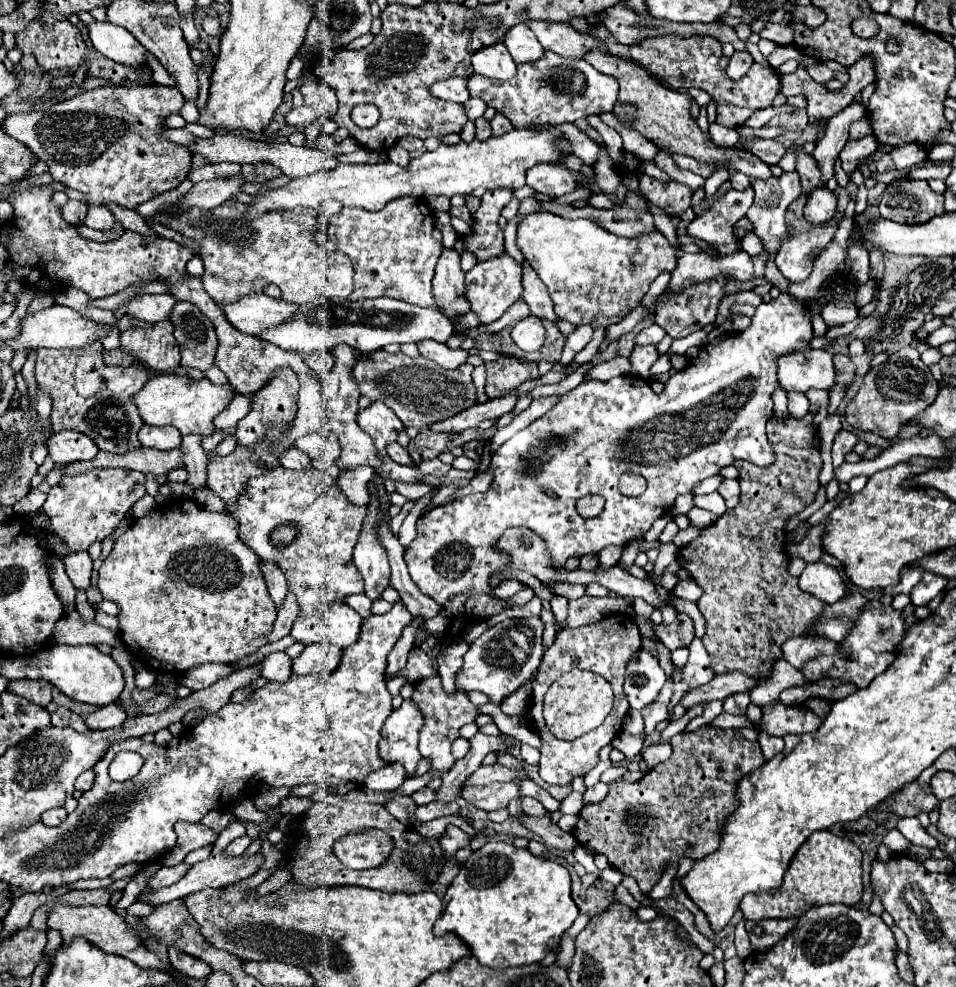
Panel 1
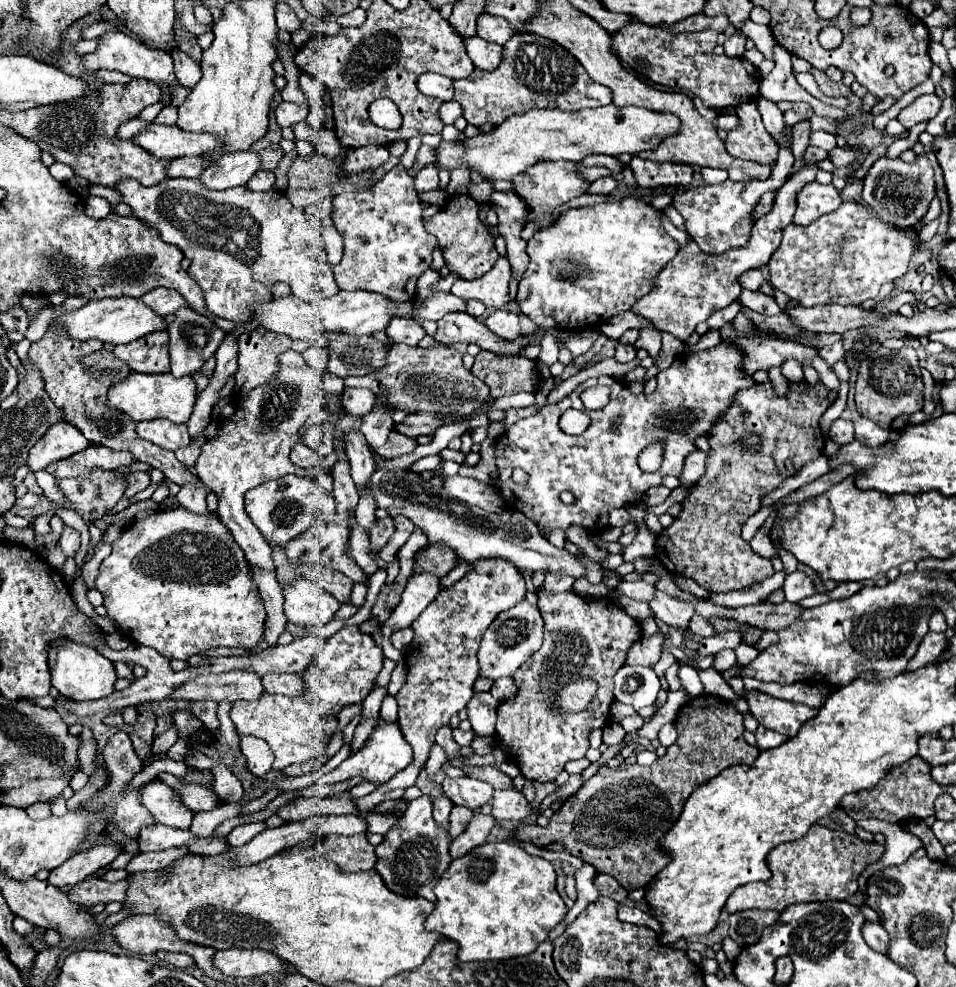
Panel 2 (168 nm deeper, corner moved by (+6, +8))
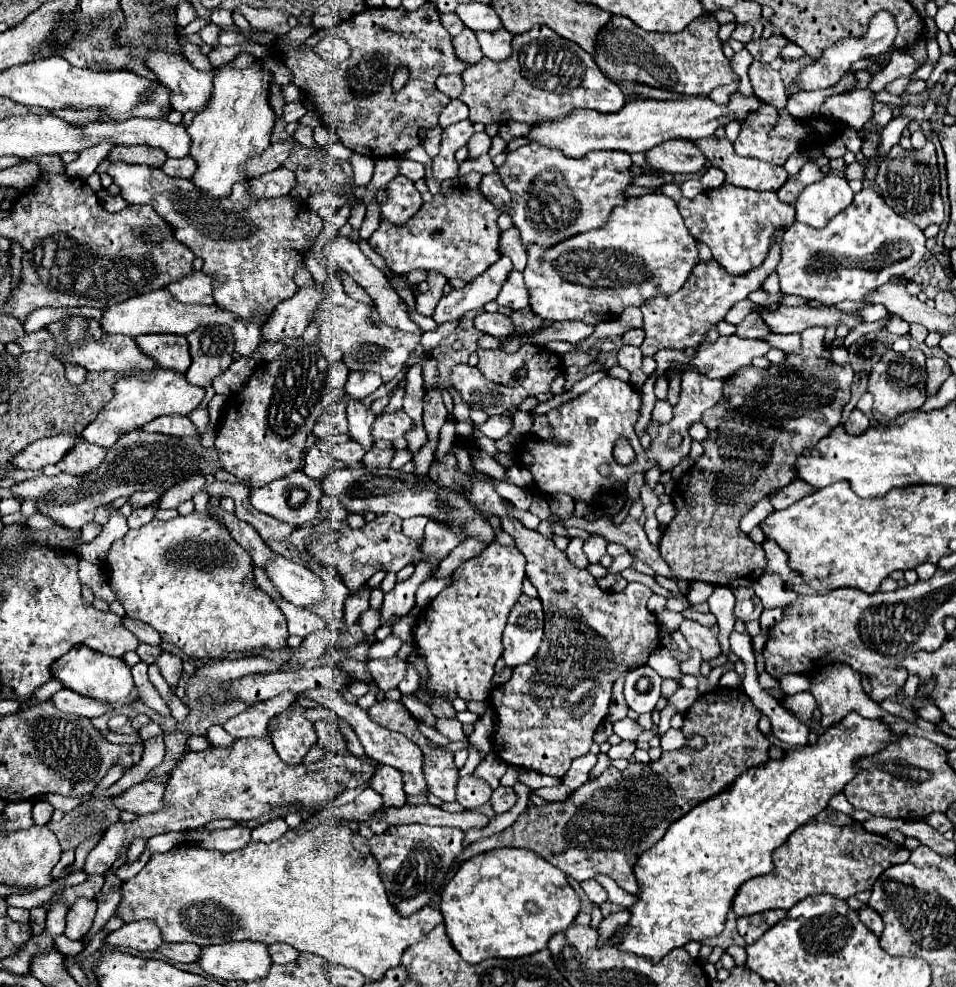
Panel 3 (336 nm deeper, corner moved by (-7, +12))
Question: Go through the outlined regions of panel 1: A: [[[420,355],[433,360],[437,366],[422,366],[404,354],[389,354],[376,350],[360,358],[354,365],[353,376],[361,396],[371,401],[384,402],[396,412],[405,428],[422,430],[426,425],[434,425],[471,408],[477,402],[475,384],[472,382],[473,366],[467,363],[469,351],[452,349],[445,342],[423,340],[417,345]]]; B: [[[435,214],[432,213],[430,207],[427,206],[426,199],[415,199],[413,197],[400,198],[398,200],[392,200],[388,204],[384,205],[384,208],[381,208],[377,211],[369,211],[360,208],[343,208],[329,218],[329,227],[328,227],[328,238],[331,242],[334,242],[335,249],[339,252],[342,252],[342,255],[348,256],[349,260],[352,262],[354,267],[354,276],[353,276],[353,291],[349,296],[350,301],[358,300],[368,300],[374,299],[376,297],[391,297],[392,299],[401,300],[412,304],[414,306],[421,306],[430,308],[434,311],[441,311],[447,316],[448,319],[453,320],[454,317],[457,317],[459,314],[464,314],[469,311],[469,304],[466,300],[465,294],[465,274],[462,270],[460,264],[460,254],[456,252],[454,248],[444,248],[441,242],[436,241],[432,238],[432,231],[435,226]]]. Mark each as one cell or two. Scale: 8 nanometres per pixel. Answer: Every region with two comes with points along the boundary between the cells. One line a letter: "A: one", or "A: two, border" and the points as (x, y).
A: two, border (467, 363), (461, 364), (457, 368), (437, 366)
B: two, border (442, 246), (430, 280), (433, 297), (441, 310)

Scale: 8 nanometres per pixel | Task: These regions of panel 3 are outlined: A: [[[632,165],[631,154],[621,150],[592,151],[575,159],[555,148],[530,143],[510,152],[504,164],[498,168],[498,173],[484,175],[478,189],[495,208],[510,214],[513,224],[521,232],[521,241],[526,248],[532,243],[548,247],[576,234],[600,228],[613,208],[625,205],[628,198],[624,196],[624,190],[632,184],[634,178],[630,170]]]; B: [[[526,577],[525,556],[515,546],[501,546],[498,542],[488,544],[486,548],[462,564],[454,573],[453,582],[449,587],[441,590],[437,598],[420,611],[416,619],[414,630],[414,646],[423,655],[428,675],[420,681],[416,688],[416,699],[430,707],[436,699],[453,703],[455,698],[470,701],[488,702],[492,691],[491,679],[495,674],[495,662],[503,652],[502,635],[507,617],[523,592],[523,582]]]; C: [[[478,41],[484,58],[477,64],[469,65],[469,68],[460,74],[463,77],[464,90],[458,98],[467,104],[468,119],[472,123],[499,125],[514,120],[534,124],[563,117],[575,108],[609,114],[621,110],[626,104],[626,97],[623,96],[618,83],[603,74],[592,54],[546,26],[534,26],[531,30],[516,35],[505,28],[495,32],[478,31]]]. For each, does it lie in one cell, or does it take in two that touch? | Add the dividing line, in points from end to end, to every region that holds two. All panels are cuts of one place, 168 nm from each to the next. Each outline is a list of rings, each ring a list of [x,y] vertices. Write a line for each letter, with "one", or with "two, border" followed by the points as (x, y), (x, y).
A: two, border (498, 173), (510, 194), (511, 201), (508, 212)
B: one
C: two, border (514, 35), (511, 38), (511, 52), (508, 57), (500, 61), (484, 57)

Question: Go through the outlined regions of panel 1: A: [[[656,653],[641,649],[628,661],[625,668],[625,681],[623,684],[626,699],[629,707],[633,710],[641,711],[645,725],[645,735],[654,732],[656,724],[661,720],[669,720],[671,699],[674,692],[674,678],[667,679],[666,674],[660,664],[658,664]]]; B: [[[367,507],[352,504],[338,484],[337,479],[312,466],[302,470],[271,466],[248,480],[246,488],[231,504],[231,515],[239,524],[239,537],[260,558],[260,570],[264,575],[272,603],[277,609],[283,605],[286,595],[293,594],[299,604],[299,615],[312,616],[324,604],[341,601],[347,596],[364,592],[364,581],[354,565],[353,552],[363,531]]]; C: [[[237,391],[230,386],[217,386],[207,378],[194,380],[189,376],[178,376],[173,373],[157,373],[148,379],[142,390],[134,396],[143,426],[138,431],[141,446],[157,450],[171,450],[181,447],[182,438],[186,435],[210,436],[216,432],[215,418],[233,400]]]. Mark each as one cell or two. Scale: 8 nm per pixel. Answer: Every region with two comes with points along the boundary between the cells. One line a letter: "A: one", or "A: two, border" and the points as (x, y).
A: two, border (666, 678), (656, 697), (640, 710)
B: two, border (261, 563), (271, 561), (280, 569), (287, 581), (289, 592)
C: two, border (143, 423), (157, 426), (172, 425), (182, 437)

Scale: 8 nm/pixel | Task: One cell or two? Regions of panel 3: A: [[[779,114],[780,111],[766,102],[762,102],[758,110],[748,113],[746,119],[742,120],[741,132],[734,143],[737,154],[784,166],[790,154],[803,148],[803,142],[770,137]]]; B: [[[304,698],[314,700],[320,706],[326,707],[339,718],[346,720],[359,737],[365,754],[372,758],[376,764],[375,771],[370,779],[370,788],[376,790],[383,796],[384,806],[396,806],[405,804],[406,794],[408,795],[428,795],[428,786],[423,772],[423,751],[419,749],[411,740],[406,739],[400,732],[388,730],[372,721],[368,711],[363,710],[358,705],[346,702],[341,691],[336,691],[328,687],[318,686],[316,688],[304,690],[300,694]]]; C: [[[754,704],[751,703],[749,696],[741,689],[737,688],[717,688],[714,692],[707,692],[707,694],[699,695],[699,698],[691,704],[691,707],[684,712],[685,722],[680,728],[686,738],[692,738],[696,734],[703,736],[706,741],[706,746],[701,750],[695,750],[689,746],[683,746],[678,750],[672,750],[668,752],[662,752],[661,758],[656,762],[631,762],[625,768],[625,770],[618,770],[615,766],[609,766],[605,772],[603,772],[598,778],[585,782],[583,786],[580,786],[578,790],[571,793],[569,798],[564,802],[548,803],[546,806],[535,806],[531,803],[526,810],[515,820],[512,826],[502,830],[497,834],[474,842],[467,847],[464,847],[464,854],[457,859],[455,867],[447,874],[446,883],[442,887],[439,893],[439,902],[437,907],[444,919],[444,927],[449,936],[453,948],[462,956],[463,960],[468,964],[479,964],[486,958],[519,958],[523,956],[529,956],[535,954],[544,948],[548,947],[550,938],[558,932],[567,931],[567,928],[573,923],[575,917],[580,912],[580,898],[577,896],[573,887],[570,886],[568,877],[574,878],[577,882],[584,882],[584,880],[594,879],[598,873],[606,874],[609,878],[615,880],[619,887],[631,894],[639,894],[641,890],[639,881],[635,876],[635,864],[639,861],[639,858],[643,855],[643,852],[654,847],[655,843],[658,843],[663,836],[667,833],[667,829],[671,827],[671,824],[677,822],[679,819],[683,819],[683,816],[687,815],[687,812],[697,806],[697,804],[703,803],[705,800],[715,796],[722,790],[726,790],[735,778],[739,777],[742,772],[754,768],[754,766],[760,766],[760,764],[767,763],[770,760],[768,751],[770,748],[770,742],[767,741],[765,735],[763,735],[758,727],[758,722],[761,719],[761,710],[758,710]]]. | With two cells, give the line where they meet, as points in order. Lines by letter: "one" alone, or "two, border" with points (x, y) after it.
A: one
B: two, border (375, 762), (381, 761), (396, 767), (402, 774), (403, 788), (406, 793)
C: two, border (568, 876), (531, 849), (506, 846), (488, 849), (465, 859), (447, 882)

